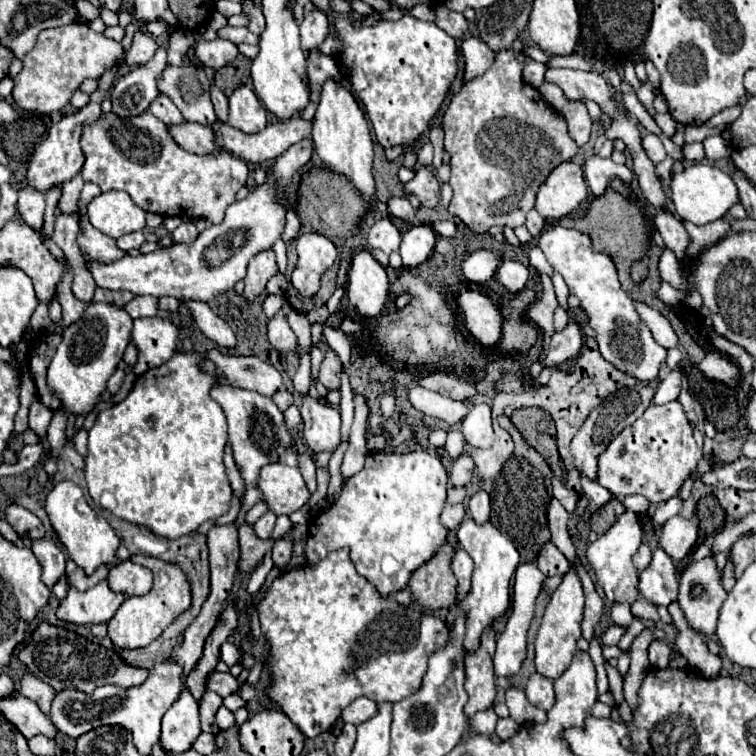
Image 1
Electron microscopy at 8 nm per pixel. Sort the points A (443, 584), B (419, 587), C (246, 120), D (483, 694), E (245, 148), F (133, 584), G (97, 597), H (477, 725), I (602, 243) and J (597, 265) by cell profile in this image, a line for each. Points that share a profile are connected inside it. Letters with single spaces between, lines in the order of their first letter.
A B
C
D
E
F
G
H
I
J

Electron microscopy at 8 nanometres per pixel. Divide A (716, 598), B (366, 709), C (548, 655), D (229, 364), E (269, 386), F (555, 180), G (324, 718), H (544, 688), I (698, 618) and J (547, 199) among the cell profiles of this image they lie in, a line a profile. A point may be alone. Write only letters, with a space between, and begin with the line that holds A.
A I
B
C
D E
F J
G
H

